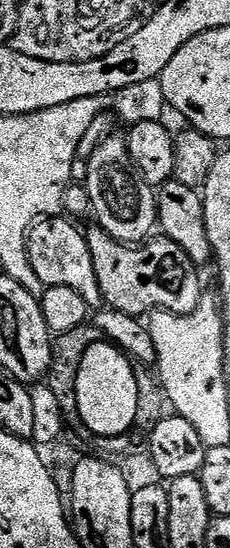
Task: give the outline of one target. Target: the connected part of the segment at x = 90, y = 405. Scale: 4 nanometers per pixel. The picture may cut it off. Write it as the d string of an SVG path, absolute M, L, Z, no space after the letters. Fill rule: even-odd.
M100 341L85 351L77 374L76 393L77 409L80 410L81 421L88 432L92 431L92 436L114 439L115 436L123 435L135 426L135 418L137 417L137 380L131 368L131 359L114 343Z

